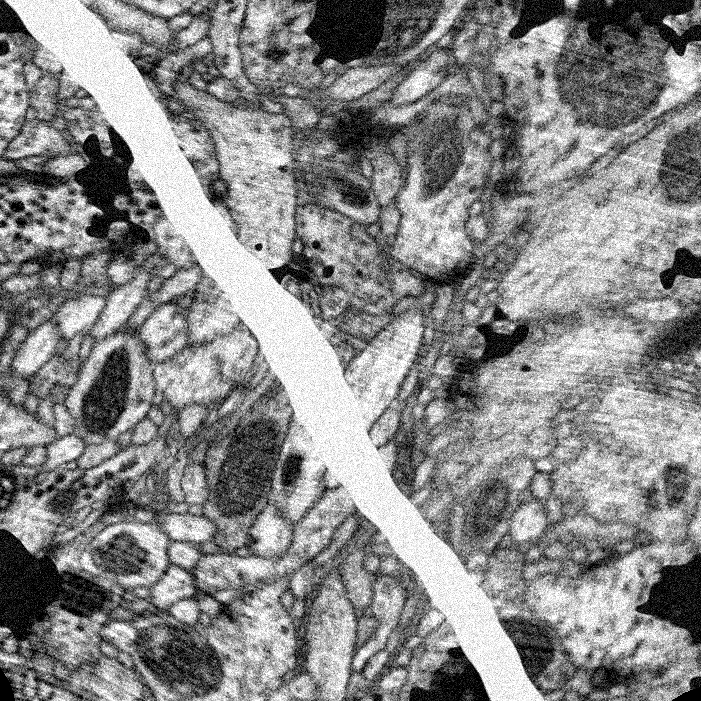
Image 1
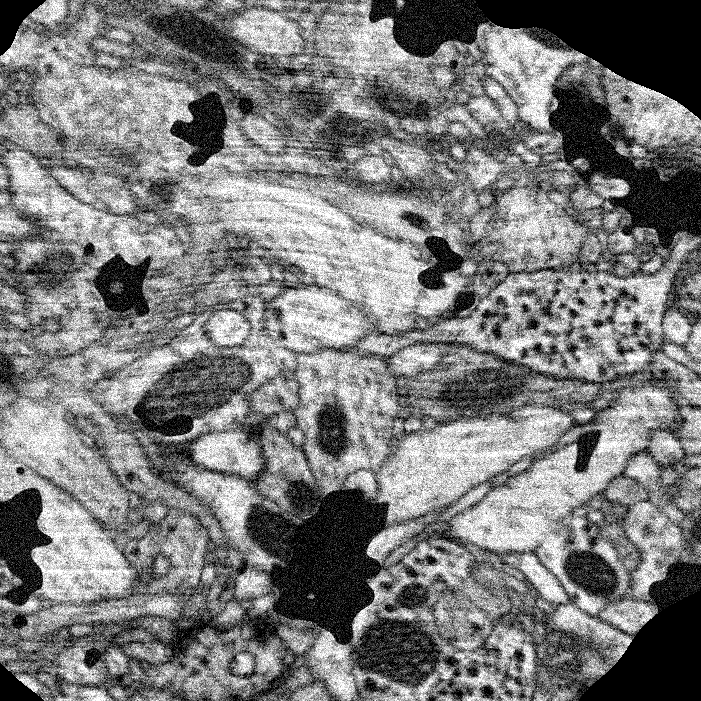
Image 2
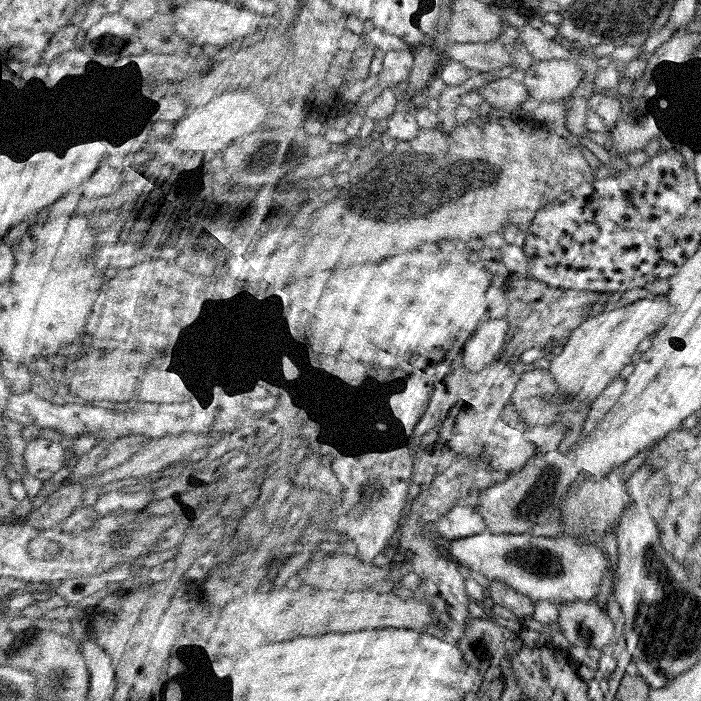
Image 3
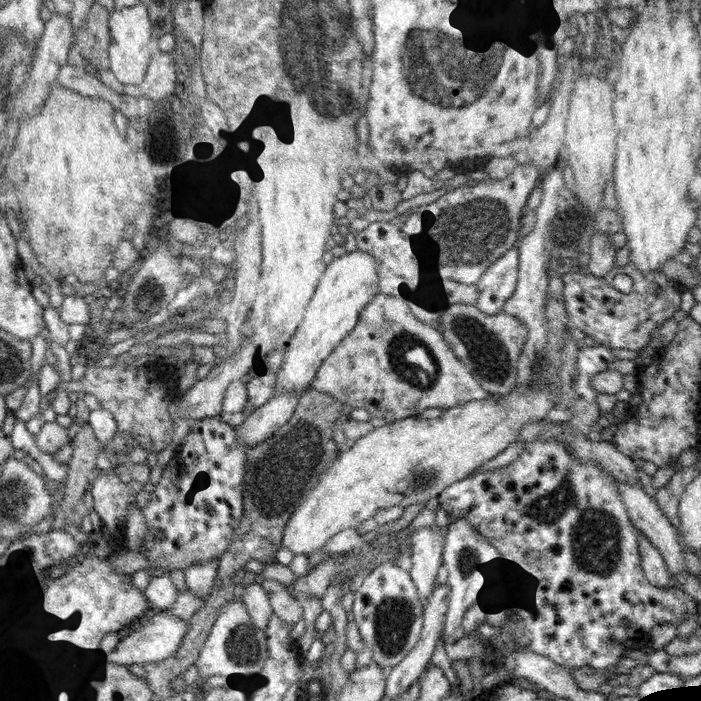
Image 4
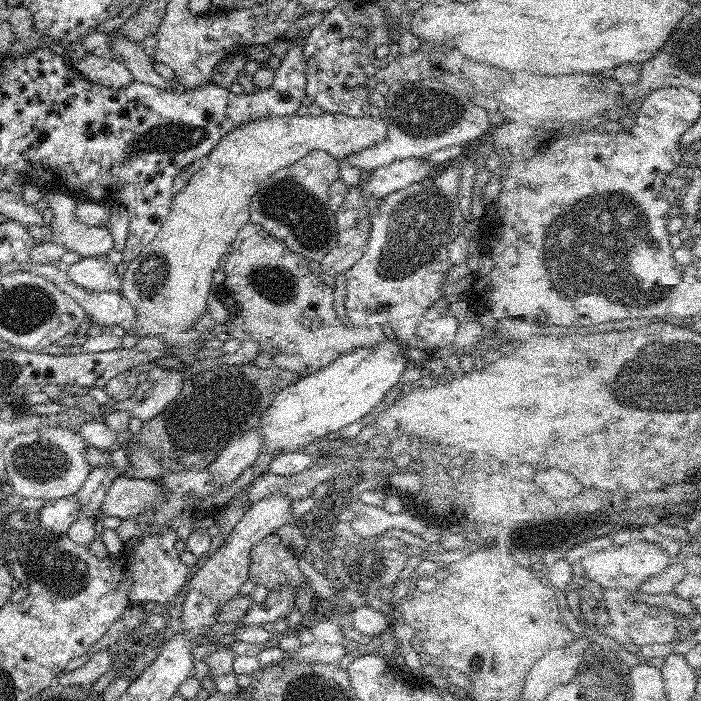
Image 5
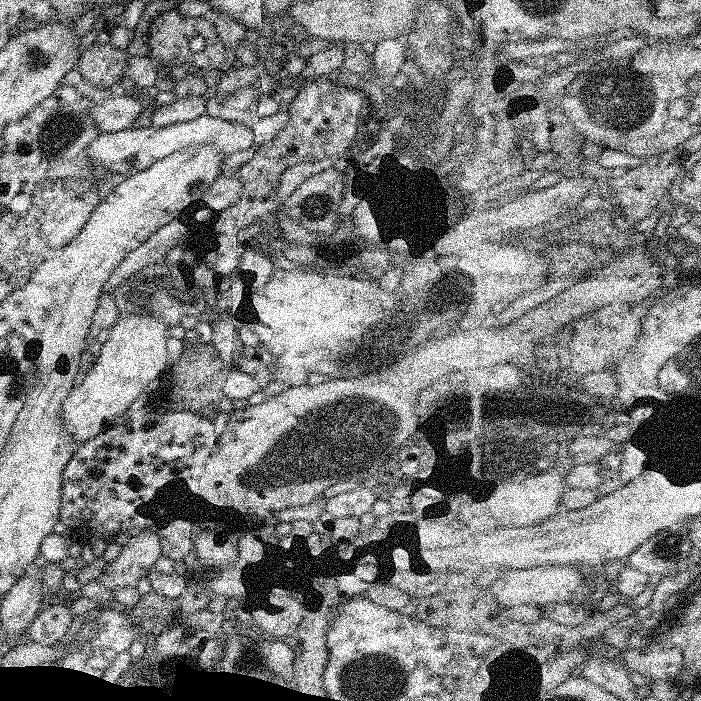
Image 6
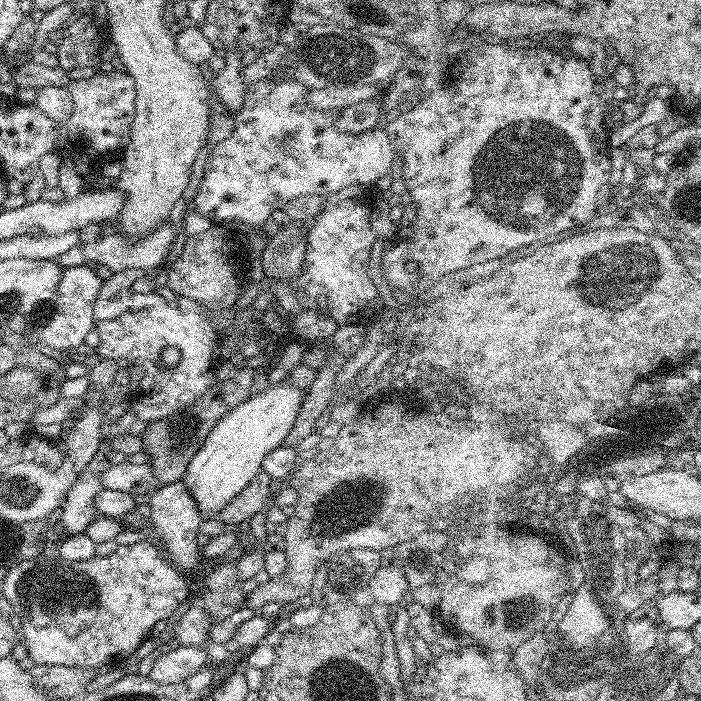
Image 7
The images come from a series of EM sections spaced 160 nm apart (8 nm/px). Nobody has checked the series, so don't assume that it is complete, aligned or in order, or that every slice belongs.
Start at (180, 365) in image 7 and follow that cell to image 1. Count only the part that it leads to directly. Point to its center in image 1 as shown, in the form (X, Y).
(220, 368)

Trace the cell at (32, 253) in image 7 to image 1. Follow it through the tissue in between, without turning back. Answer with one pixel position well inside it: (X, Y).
(82, 313)

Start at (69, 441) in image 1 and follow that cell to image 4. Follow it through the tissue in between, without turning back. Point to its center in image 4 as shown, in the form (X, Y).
(361, 690)

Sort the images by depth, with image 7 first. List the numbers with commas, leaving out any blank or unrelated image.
7, 1, 5, 4, 2, 3, 6

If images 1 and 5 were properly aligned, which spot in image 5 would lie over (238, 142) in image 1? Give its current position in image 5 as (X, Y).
(245, 132)

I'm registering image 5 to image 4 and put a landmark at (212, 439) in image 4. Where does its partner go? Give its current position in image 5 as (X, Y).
(243, 480)

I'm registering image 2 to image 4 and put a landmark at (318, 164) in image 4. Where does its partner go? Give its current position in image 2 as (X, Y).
(234, 212)

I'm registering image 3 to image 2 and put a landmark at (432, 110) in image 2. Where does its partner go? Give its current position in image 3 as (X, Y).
(361, 99)

